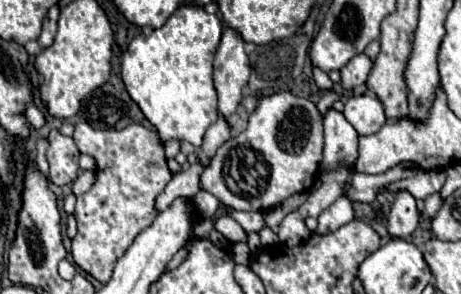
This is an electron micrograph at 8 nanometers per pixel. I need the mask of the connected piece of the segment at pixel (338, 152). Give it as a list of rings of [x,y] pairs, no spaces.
[[[328,108],[324,114],[324,160],[322,170],[336,168],[338,164],[356,164],[358,134],[342,112]]]

